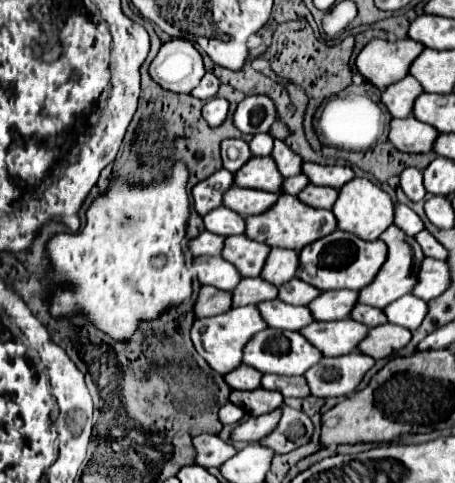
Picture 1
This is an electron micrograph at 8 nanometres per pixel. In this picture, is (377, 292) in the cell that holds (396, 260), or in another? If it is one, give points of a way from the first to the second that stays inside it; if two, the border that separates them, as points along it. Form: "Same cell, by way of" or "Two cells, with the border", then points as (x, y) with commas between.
Same cell, by way of (388, 276)

